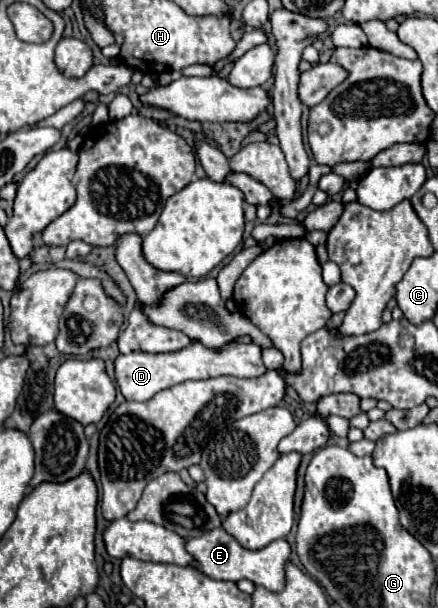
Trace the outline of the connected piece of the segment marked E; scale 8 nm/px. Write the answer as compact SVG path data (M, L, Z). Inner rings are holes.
M216 527L198 537L186 537L184 545L186 551L192 555L192 559L198 563L198 567L202 569L202 573L208 575L210 579L224 579L224 581L250 579L252 583L262 585L268 591L284 589L284 563L290 557L290 545L284 539L278 539L260 551L248 551L222 527Z

